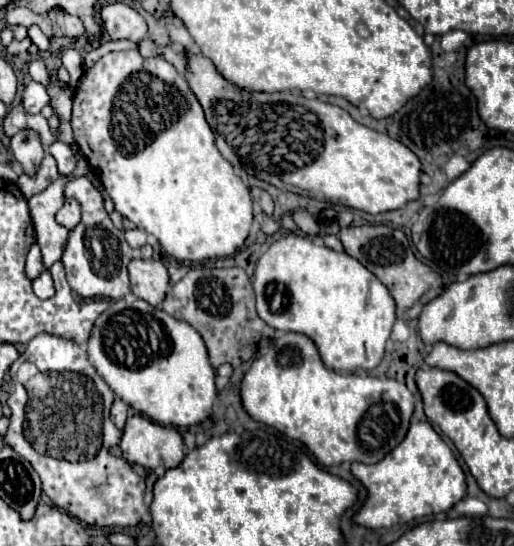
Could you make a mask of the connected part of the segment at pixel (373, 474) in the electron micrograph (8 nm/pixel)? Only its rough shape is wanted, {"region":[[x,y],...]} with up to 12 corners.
{"region":[[412,422],[388,458],[354,462],[368,488],[354,516],[390,528],[446,512],[466,494],[456,456]]}

